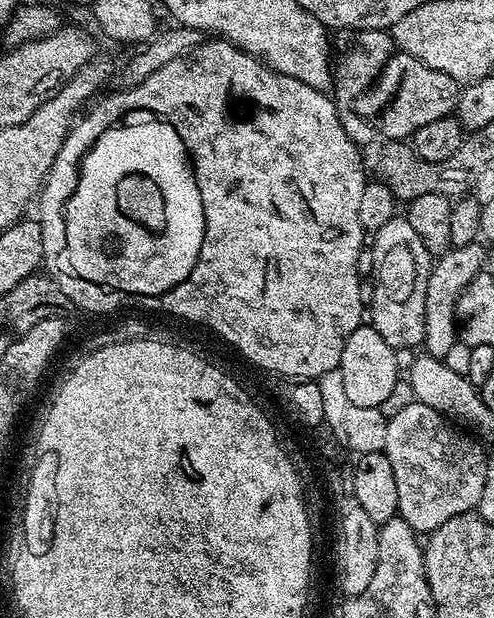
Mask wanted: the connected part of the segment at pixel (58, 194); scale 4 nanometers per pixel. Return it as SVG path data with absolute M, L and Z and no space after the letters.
M221 39L203 40L185 59L164 63L164 67L160 67L160 71L155 71L153 75L148 75L144 83L123 88L121 91L123 93L114 93L111 97L103 96L71 128L66 142L60 147L60 155L50 169L50 174L46 176L46 184L43 185L40 200L37 202L39 205L36 217L42 227L44 247L64 243L60 209L64 205L62 201L70 195L74 185L194 185L202 211L202 261L194 273L194 305L184 301L188 297L188 291L186 287L180 287L180 291L176 289L176 297L166 295L160 301L154 299L152 306L171 309L174 313L210 322L210 325L221 330L230 341L245 349L254 361L282 370L284 379L290 373L296 379L317 379L328 371L337 369L340 355L344 355L344 343L348 343L348 335L352 335L352 331L356 331L364 321L364 289L362 293L362 285L358 282L358 260L364 257L364 230L360 225L359 204L368 176L362 166L362 153L345 134L333 100L323 90L313 89L308 87L308 83L300 83L300 79L278 73L251 53L245 53L229 41Z

